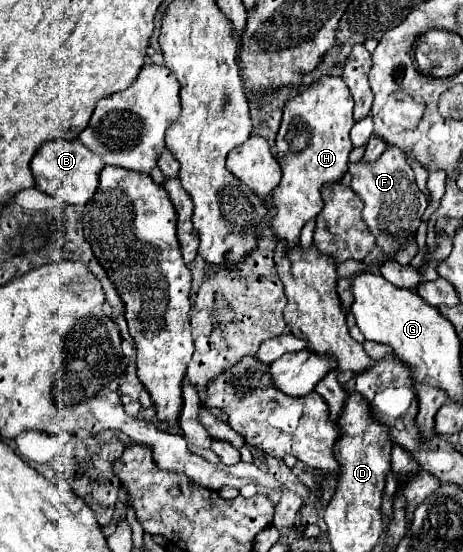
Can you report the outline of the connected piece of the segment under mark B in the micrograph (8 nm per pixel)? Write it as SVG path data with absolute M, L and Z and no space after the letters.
M78 139L74 141L48 141L30 161L30 169L36 181L36 189L48 193L68 205L84 205L96 193L96 175L104 167L104 161L88 151Z

